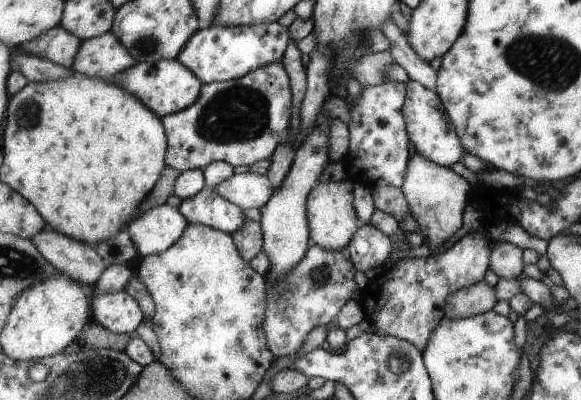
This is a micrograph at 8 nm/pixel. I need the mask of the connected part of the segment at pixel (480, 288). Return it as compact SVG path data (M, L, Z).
M477 282L475 285L452 292L444 302L443 316L452 319L468 318L490 310L494 304L494 286Z

